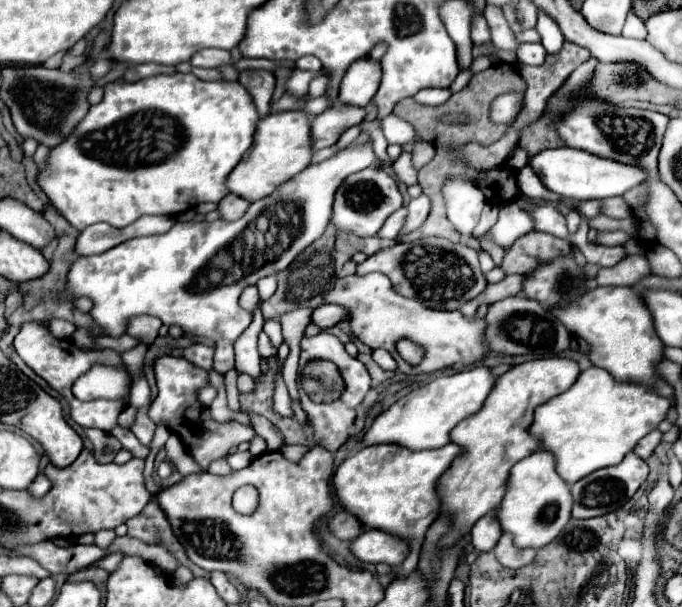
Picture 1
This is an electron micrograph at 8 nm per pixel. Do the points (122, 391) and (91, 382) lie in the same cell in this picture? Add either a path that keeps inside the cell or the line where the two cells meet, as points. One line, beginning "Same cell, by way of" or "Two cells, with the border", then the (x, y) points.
Same cell, by way of (107, 384)

